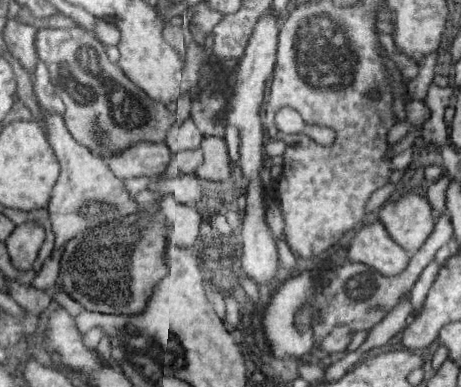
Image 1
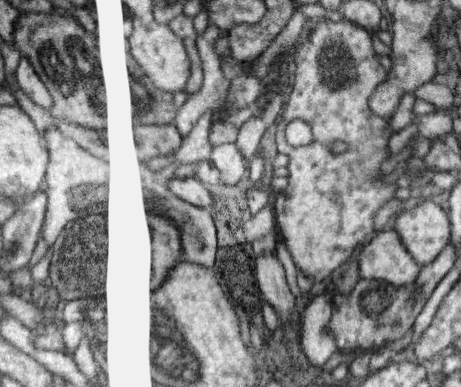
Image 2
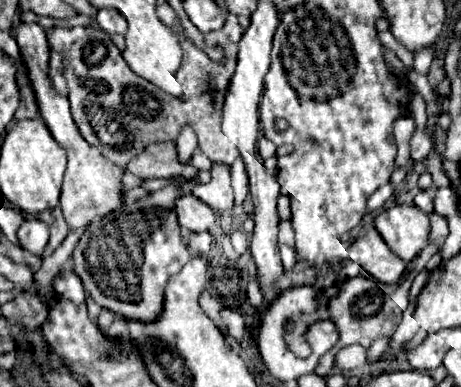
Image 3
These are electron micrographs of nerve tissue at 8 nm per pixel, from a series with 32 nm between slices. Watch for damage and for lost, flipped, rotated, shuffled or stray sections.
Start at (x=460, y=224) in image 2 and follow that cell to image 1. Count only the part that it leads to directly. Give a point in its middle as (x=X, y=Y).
(x=435, y=194)

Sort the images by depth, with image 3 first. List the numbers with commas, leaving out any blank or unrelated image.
3, 1, 2

